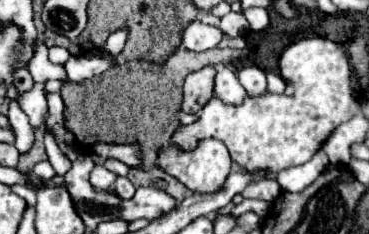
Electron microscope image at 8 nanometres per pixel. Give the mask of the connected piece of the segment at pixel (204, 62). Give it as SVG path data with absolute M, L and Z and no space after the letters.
M179 47L165 65L153 65L145 61L129 61L107 69L103 75L89 79L85 83L65 83L61 87L61 97L65 101L65 123L75 133L77 143L83 153L95 141L107 143L129 143L139 141L145 155L141 169L155 167L157 149L167 143L171 133L179 125L179 107L181 107L181 89L183 79L191 71L203 67L215 67L217 63L233 63L239 57L249 55L251 49L209 49L203 53L189 51Z

